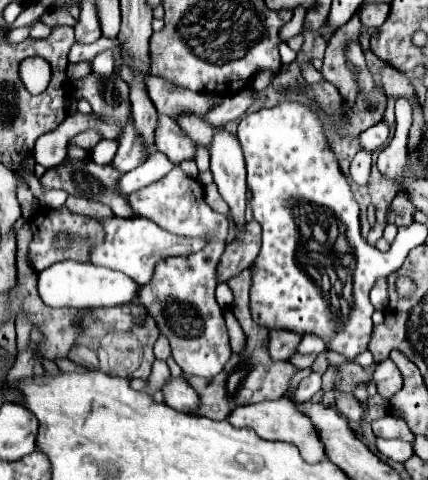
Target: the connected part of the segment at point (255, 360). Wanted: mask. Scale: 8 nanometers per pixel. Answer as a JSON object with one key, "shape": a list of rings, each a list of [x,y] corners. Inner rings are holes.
{"shape":[[[246,269],[244,273],[230,277],[228,287],[234,293],[234,303],[230,305],[230,311],[236,315],[236,319],[242,325],[242,331],[246,335],[246,345],[240,353],[232,353],[228,365],[224,367],[226,371],[218,373],[212,379],[204,377],[192,377],[186,375],[188,383],[194,383],[196,393],[202,399],[202,405],[198,409],[198,415],[210,417],[210,419],[226,419],[230,411],[238,405],[250,405],[250,403],[260,403],[266,399],[280,399],[290,387],[290,379],[298,373],[298,369],[290,361],[274,361],[268,353],[268,341],[270,341],[270,331],[268,327],[258,325],[252,319],[250,313],[250,287],[252,287],[252,269]]]}

